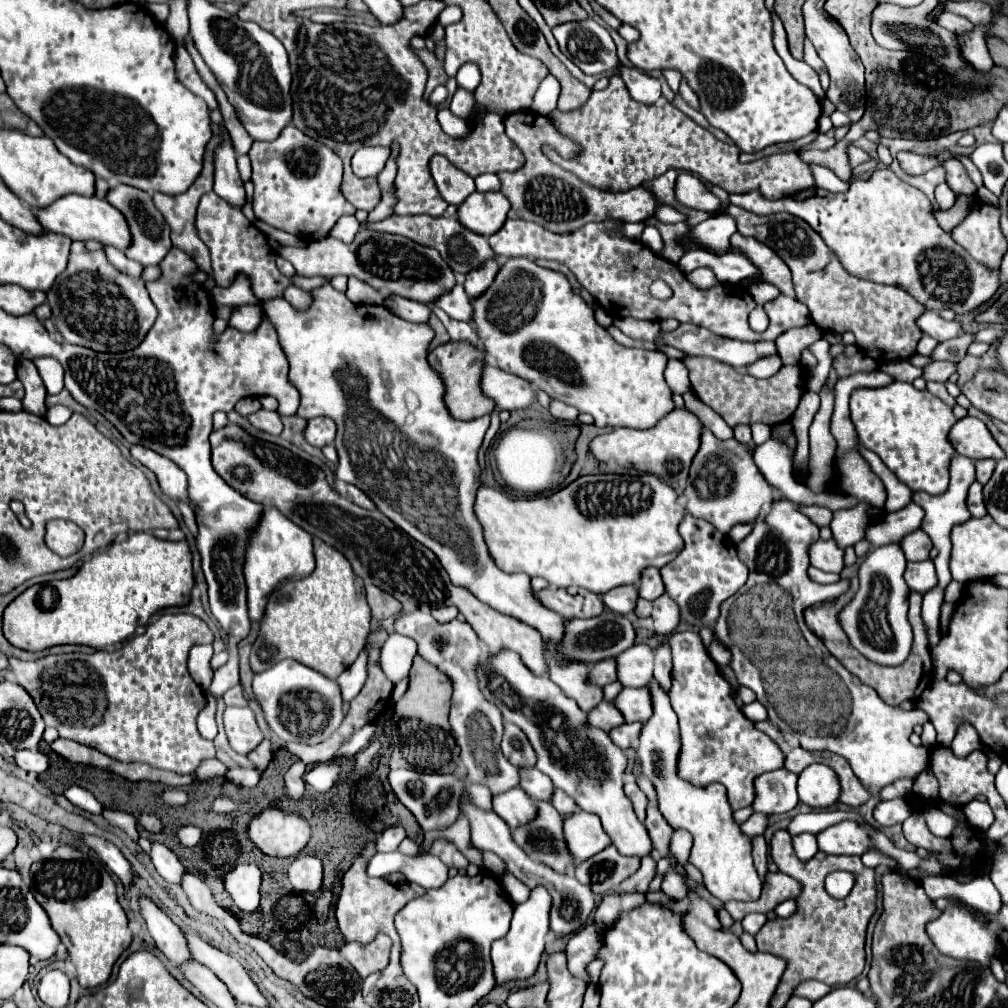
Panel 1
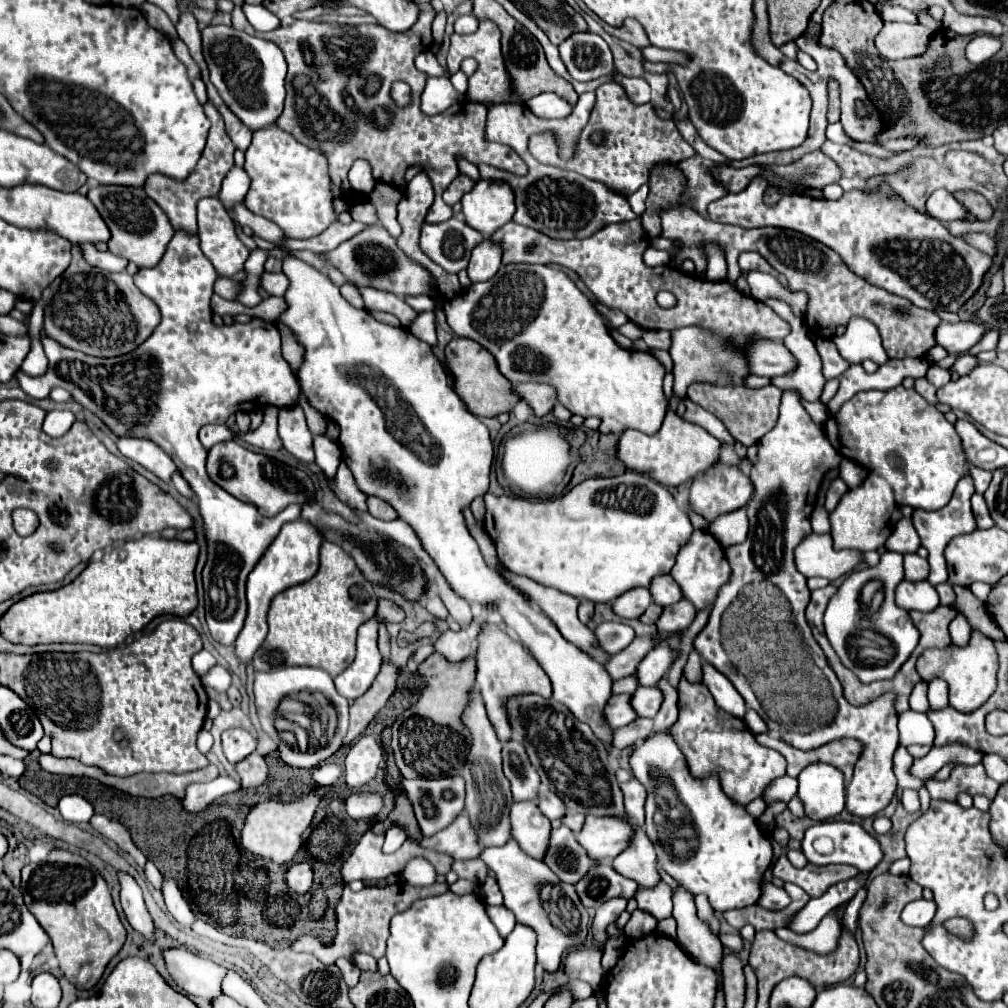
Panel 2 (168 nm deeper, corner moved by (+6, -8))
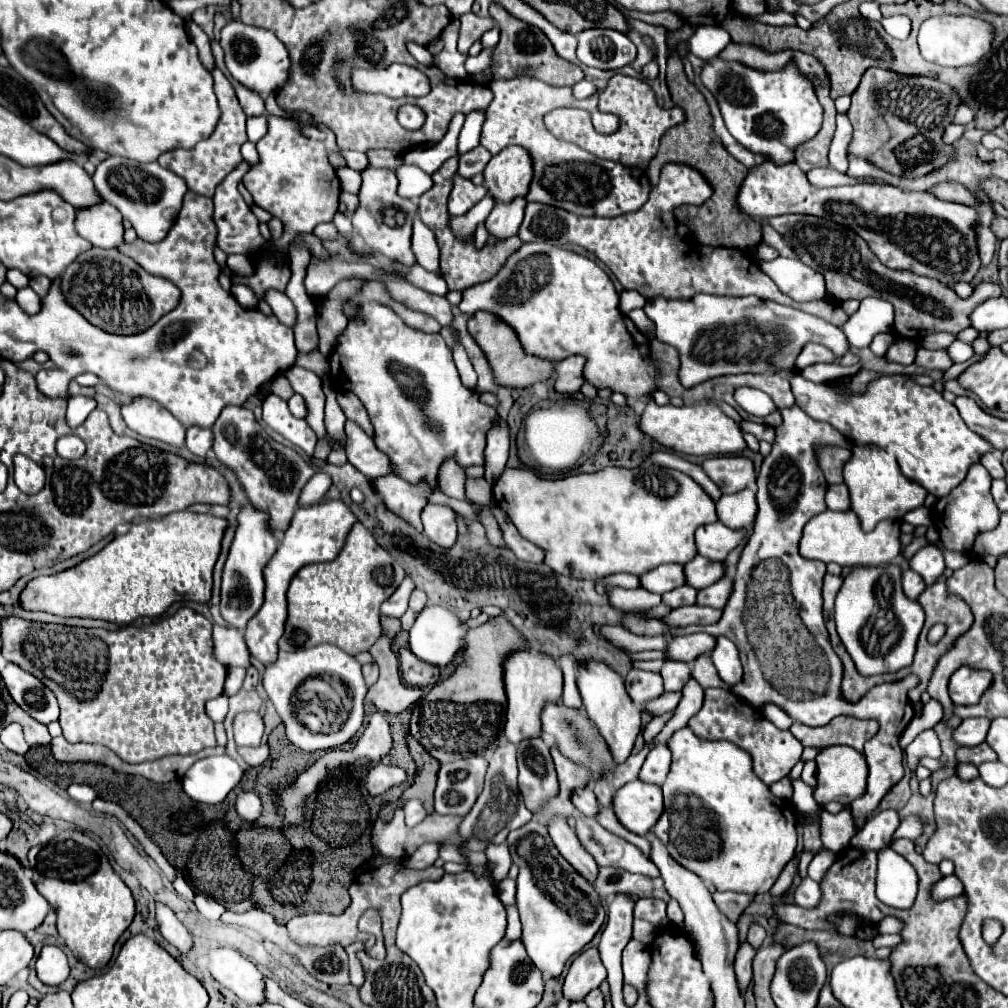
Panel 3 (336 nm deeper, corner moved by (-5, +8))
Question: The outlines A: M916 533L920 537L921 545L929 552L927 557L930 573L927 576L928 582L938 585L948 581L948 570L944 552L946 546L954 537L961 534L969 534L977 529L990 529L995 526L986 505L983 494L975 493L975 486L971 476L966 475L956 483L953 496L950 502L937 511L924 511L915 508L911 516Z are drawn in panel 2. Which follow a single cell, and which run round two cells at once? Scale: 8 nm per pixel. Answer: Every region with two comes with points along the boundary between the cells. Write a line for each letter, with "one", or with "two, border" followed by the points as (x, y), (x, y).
A: two, border (975, 493), (970, 499), (970, 509), (977, 528)

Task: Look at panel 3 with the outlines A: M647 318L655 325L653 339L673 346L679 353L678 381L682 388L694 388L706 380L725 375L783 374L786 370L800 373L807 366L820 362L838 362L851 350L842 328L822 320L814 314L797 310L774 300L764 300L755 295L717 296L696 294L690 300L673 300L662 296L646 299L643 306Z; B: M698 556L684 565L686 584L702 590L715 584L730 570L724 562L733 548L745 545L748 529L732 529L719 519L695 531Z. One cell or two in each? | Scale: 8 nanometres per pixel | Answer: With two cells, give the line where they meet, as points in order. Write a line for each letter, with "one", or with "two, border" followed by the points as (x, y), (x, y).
A: two, border (839, 357), (824, 345), (810, 342), (797, 354), (795, 365), (800, 371)
B: two, border (698, 555), (700, 554), (705, 558), (715, 561), (723, 561)

